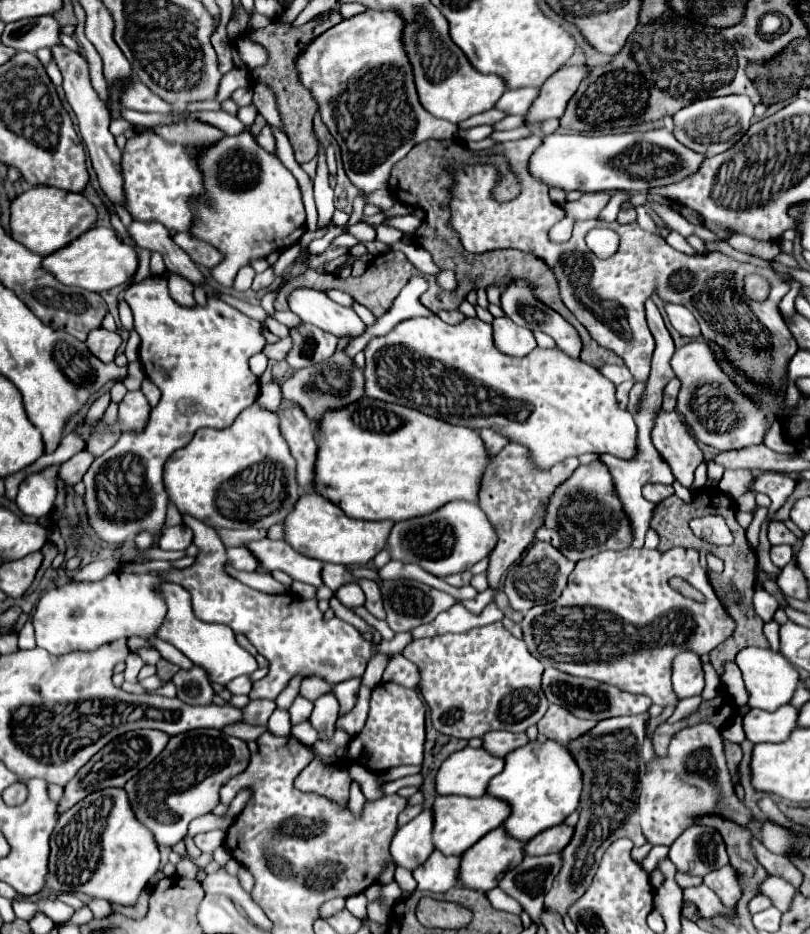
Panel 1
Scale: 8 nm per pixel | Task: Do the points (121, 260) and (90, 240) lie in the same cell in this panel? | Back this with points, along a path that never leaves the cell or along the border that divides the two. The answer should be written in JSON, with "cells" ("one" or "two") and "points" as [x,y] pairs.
{"cells":"one","points":[[113,246]]}

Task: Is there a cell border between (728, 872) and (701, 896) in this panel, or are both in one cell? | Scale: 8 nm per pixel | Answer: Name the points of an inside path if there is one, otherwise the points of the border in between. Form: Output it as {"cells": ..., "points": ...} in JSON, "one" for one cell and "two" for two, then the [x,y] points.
{"cells":"two","points":[[703,884],[707,885],[709,889],[712,889],[719,896],[721,903],[723,903],[725,907],[735,908]]}

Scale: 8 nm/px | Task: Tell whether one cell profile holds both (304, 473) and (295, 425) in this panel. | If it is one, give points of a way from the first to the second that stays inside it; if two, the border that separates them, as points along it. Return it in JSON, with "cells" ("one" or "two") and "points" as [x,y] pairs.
{"cells":"one","points":[[301,459]]}

